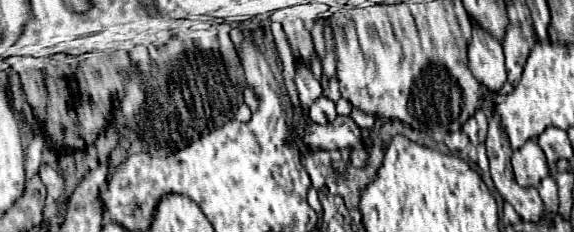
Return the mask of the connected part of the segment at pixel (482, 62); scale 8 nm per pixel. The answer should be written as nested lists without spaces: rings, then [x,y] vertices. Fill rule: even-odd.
[[[473,25],[473,35],[467,45],[467,59],[473,77],[489,91],[499,91],[505,83],[505,57],[501,43],[489,31]]]

